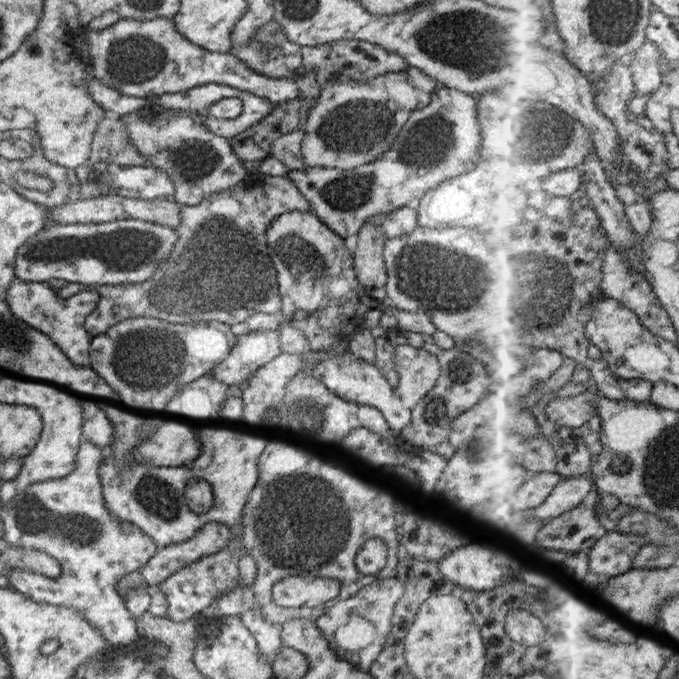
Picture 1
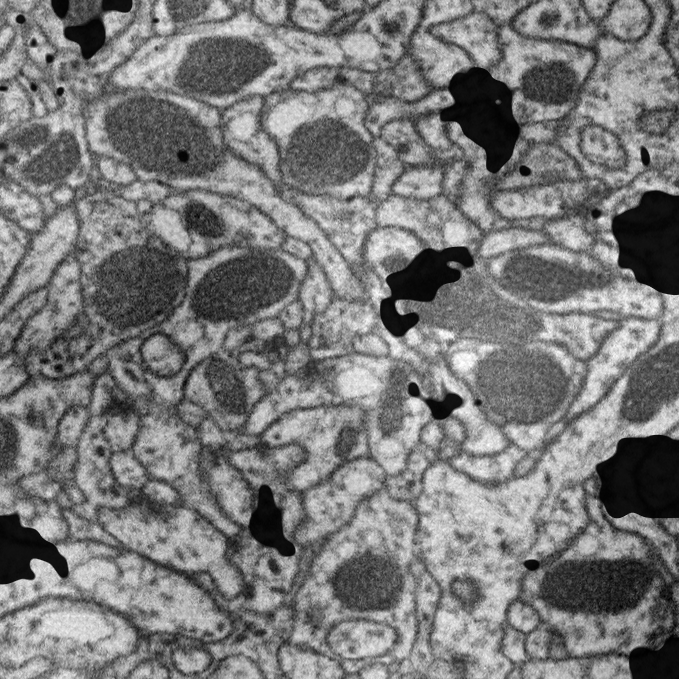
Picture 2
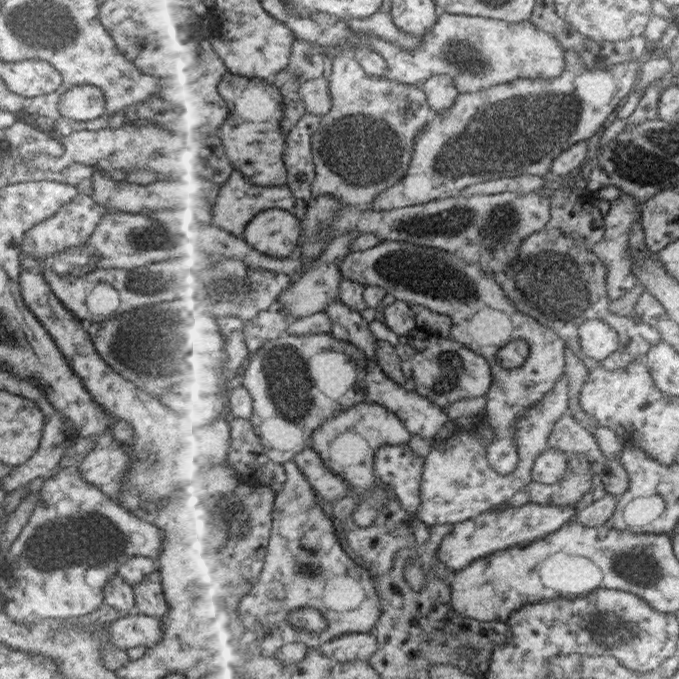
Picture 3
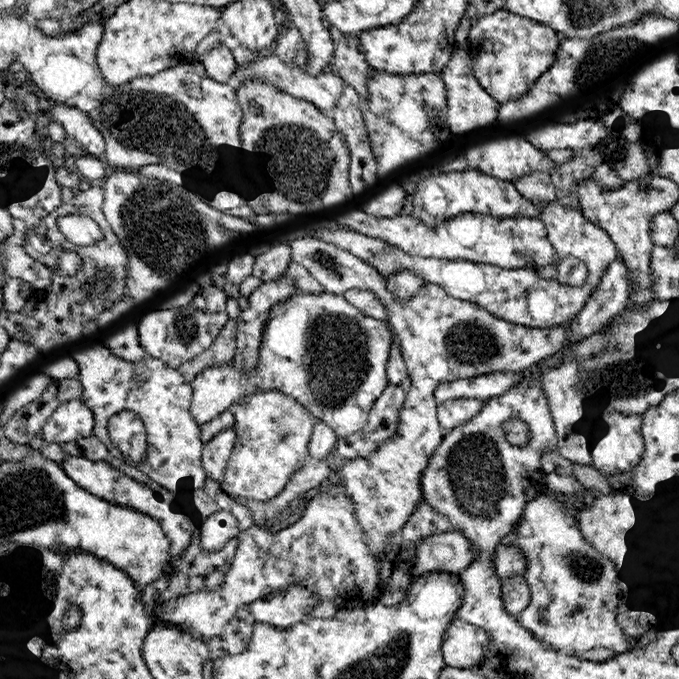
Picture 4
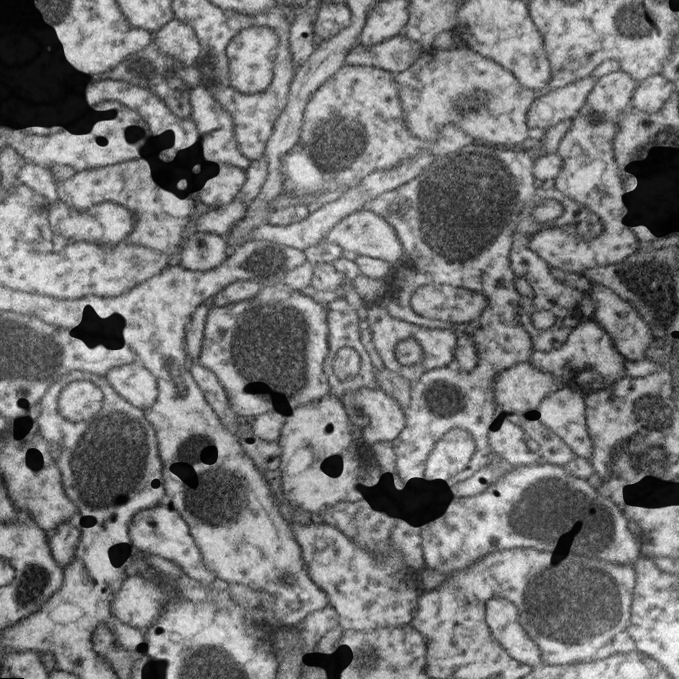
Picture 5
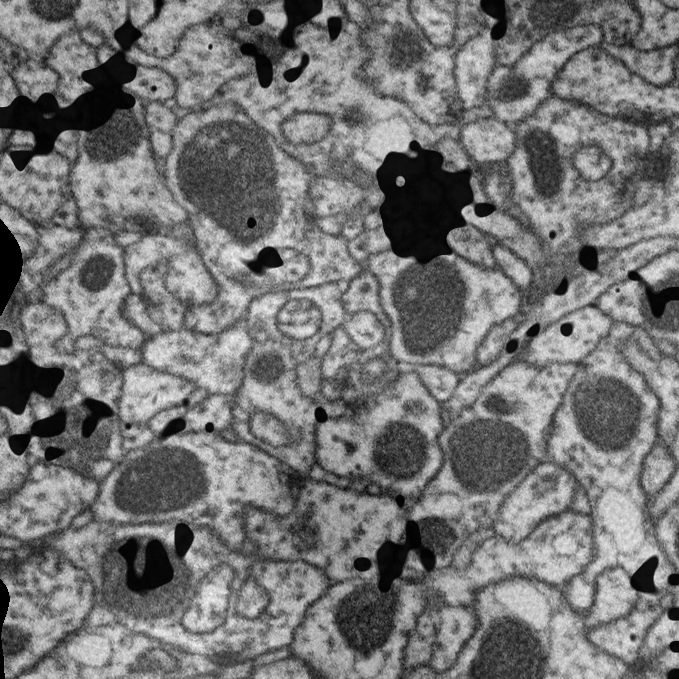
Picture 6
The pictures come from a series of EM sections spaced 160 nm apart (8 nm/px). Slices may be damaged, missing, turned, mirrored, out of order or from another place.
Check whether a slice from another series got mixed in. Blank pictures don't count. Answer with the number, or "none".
none

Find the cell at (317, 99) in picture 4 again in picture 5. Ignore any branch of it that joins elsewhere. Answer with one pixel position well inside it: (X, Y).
(395, 54)

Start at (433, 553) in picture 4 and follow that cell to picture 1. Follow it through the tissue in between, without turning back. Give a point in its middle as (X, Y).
(65, 517)

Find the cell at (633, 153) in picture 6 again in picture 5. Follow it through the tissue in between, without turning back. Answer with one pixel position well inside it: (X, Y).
(159, 194)

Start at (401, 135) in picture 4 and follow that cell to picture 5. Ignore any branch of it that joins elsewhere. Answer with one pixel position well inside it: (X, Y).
(253, 115)

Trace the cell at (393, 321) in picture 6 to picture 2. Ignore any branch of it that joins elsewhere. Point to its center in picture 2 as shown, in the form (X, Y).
(397, 407)

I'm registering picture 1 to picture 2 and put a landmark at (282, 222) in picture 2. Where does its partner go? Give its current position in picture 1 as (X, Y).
(395, 207)

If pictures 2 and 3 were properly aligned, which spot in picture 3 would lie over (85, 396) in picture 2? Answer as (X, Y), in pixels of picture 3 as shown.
(592, 393)

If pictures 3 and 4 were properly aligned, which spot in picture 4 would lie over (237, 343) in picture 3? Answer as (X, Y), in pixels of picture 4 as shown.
(395, 318)

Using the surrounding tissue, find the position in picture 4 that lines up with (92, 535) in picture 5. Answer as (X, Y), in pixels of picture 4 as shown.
(495, 568)

